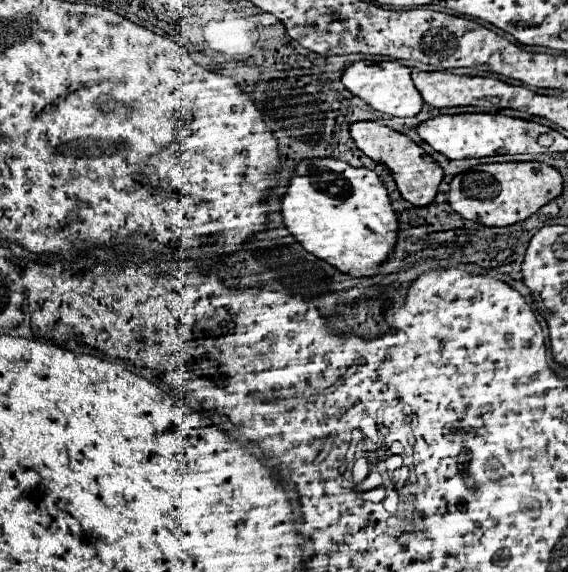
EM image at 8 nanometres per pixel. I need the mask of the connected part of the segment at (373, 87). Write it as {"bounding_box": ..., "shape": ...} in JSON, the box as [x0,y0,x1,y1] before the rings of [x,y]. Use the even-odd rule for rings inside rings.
{"bounding_box":[341,60,423,116],"shape":[[[363,60],[353,62],[341,72],[341,82],[351,94],[365,100],[371,108],[389,116],[415,116],[423,106],[423,98],[411,80],[411,68],[395,60],[383,60],[379,64],[367,64]]]}

